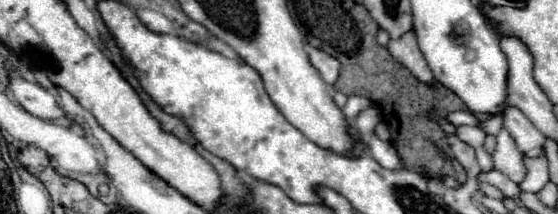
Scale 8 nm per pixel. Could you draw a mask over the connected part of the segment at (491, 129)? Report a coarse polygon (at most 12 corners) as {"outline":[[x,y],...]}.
{"outline":[[502,117],[486,119],[480,123],[486,135],[498,135],[502,129]]}

